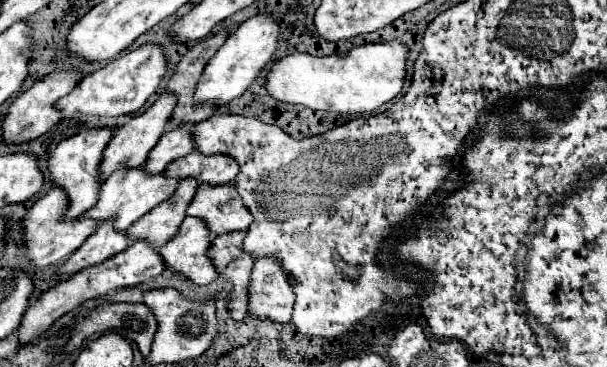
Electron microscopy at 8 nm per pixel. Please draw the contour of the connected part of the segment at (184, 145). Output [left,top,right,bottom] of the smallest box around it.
[143,124,195,174]

